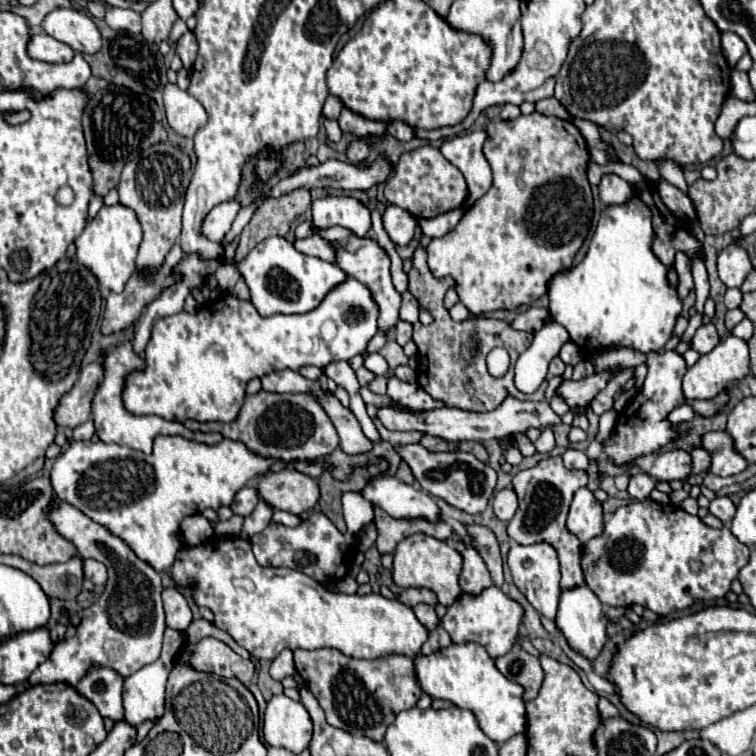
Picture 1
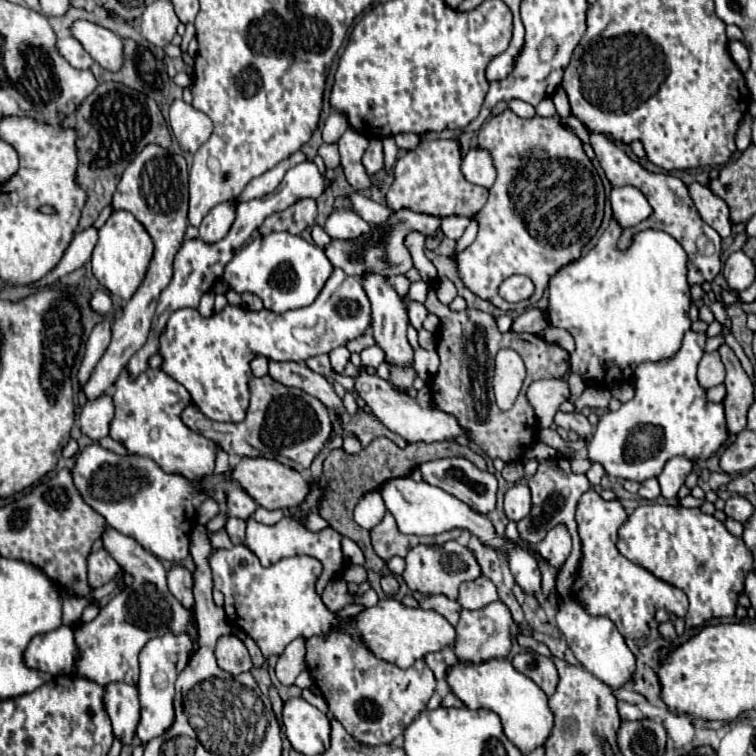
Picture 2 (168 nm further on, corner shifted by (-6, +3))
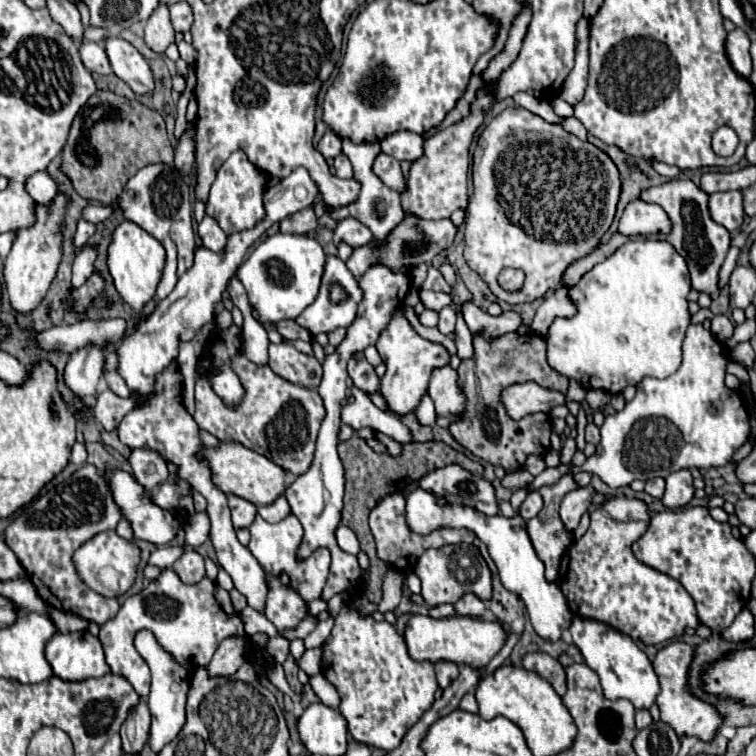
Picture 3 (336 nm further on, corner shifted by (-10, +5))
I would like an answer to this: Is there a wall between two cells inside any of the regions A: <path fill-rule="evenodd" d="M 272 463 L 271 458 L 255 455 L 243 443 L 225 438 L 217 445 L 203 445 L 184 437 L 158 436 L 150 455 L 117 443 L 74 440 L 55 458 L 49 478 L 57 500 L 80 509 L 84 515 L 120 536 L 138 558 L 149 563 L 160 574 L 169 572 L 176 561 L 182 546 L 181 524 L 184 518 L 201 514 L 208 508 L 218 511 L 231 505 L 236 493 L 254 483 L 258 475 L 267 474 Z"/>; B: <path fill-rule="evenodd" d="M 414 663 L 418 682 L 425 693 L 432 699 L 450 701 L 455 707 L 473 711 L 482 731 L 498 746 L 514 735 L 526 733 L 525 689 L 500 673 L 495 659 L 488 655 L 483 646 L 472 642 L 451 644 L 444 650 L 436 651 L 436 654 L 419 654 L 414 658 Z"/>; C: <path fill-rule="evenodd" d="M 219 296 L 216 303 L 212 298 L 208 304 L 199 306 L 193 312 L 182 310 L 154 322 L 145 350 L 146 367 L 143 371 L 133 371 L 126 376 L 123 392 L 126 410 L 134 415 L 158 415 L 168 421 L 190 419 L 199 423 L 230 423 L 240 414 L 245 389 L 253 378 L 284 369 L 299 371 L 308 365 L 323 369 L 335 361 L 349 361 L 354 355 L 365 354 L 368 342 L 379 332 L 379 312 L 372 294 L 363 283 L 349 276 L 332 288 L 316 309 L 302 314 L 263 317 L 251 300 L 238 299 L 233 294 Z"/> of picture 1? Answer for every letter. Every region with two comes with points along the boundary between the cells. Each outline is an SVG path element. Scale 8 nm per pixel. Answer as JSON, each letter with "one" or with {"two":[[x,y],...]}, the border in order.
{"A":"one","B":"one","C":"one"}

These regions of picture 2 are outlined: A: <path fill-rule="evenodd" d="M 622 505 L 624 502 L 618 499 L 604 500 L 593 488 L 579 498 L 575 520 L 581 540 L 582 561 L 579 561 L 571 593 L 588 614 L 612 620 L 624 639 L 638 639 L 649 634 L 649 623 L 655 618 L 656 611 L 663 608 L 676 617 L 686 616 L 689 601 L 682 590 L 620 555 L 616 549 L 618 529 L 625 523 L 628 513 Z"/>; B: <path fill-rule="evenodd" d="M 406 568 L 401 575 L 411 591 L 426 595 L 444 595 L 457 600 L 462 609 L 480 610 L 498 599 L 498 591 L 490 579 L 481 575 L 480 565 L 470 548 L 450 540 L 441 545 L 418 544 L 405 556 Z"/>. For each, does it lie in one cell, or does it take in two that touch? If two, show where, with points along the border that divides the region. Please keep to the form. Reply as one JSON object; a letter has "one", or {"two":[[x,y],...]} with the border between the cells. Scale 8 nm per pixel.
{"A":"one","B":{"two":[[480,574],[477,578],[466,580],[458,588],[457,599]]}}

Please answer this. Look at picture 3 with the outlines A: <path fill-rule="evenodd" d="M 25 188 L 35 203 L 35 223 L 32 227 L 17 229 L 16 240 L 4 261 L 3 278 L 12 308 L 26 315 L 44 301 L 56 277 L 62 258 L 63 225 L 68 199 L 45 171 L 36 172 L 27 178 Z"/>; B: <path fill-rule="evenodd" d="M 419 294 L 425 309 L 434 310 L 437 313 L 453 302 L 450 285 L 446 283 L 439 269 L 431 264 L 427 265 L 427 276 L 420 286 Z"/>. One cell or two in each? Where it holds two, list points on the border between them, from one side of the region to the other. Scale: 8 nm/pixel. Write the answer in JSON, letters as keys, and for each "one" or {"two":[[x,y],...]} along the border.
{"A":{"two":[[59,191],[48,205],[40,203],[35,205]]},"B":{"two":[[419,290],[429,289],[450,293]]}}

